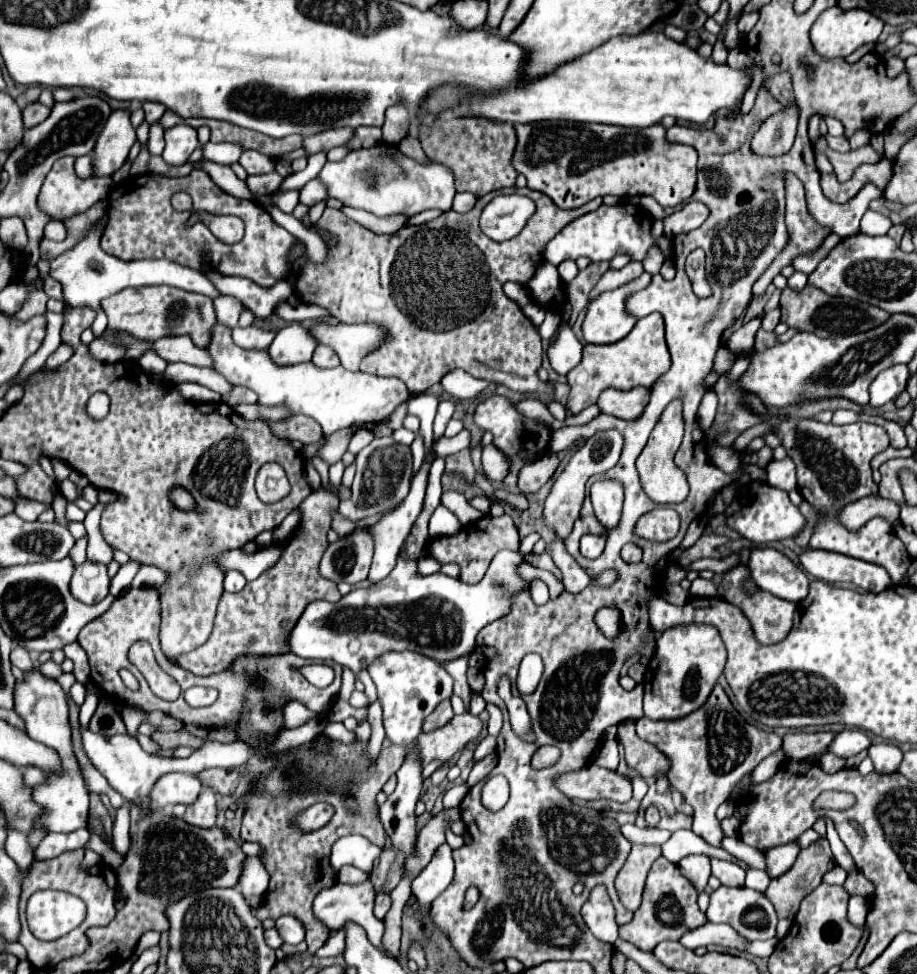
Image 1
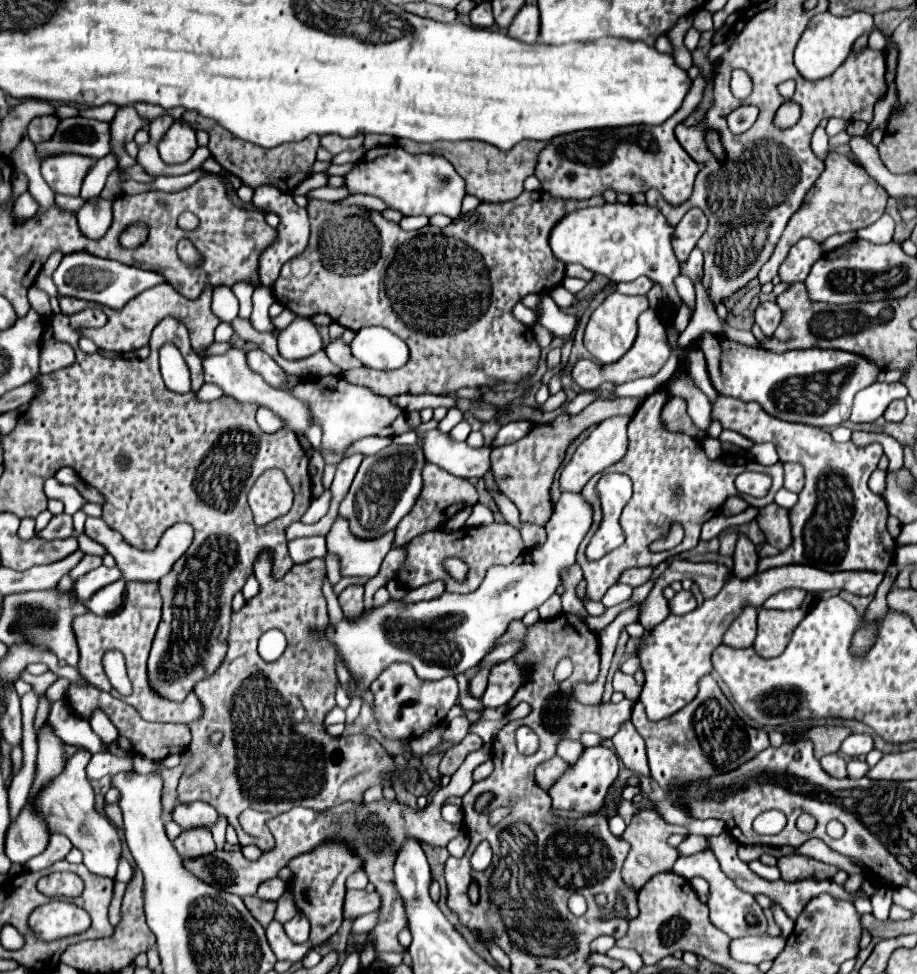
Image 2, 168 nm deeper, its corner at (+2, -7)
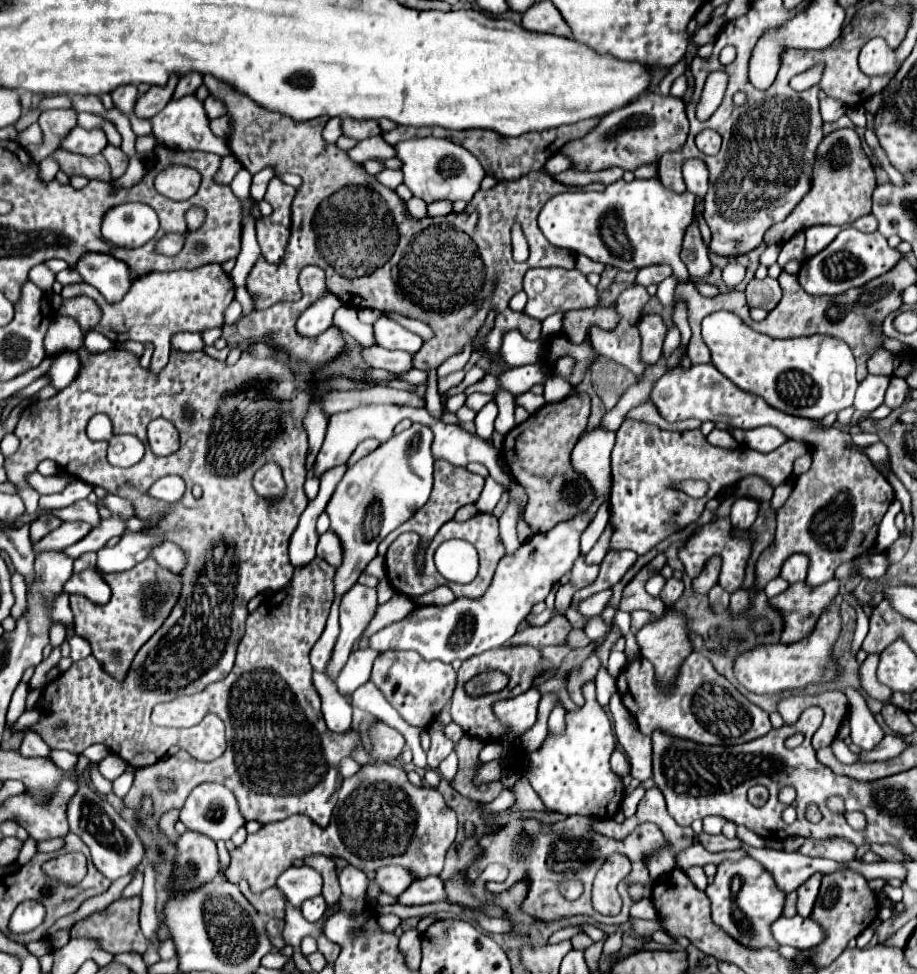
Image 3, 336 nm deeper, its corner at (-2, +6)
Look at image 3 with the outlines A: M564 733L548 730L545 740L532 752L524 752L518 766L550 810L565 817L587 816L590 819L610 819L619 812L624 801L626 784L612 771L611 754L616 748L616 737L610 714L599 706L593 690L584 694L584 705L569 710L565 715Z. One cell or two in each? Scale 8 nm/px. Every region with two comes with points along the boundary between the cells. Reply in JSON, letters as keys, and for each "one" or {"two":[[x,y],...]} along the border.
{"A":"one"}

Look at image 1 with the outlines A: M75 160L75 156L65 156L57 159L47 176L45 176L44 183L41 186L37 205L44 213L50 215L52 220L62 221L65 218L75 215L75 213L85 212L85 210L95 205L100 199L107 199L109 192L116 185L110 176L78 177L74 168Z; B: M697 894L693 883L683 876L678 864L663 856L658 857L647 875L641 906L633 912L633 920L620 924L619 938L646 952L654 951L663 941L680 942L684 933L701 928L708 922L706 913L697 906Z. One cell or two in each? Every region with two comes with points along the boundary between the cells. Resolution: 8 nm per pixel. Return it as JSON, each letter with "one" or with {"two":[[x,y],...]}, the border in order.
{"A":"one","B":"one"}

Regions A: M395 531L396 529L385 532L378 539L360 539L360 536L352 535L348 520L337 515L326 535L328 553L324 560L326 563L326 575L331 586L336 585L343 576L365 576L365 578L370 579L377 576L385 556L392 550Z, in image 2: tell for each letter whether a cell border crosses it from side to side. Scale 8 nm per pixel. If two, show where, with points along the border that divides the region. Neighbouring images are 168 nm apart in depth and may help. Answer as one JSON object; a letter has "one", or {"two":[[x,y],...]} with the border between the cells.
{"A":{"two":[[328,552],[333,552],[339,558],[339,572],[342,576]]}}

